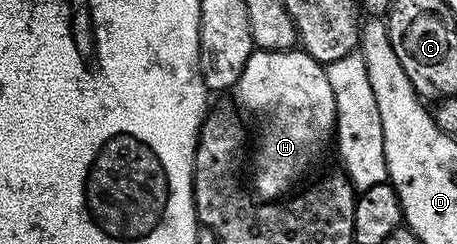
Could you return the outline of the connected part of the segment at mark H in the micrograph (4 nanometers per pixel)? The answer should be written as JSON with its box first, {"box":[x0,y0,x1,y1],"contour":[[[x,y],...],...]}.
{"box":[232,50,336,202],"contour":[[[255,50],[234,85],[232,95],[238,99],[239,106],[248,115],[254,116],[255,122],[258,123],[258,149],[254,152],[254,188],[258,191],[257,199],[262,202],[277,201],[291,191],[289,188],[309,170],[310,163],[321,154],[322,147],[329,140],[331,143],[335,135],[336,102],[332,86],[328,86],[325,67],[301,50]]]}

